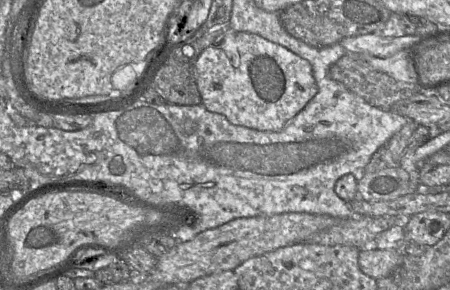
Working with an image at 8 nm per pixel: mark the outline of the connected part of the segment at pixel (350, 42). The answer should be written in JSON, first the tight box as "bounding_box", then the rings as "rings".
{"bounding_box":[339,33,421,58],"rings":[[[375,33],[343,38],[339,43],[348,53],[368,53],[379,58],[393,56],[397,52],[408,49],[421,35],[402,37],[382,37]]]}

